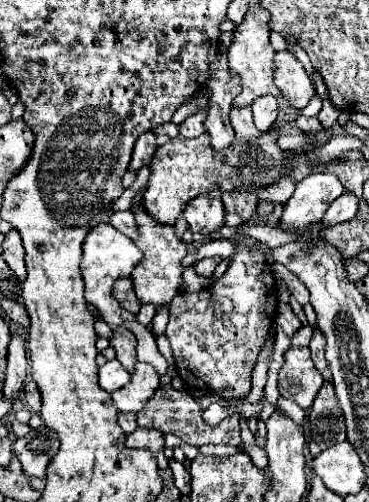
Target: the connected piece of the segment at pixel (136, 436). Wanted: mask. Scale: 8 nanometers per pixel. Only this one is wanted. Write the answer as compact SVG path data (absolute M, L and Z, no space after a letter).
M139 427L139 429L135 429L131 435L127 435L125 445L127 445L129 449L149 449L149 451L153 451L159 469L167 469L167 467L169 467L169 463L167 463L167 459L165 459L165 455L163 455L165 443L163 443L163 433L161 433L161 431L141 429L141 427Z

